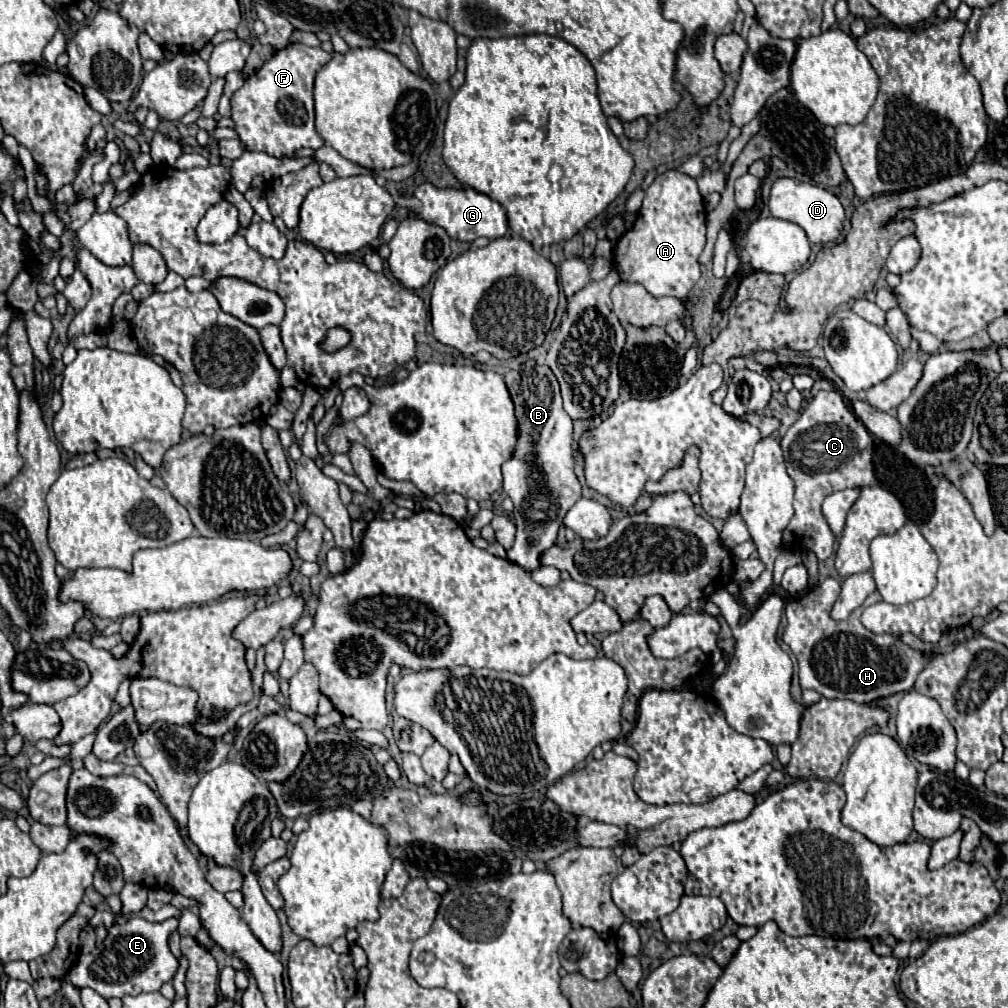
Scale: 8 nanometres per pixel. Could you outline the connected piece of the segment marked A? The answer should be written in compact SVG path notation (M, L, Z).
M684 172L658 174L644 194L634 226L618 240L614 262L620 280L642 284L654 298L684 298L700 278L698 256L706 242L706 210L696 180Z

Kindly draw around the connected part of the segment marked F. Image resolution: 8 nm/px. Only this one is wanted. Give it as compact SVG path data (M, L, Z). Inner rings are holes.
M288 44L236 90L230 98L232 122L244 150L260 150L276 158L292 158L300 148L322 148L324 140L314 128L314 76L332 58L322 48Z

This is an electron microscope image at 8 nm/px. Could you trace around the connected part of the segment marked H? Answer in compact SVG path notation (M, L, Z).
M826 578L818 588L786 604L788 624L784 628L782 640L790 646L790 650L798 658L800 686L804 690L806 688L816 690L828 700L838 698L860 704L870 704L874 700L912 690L918 672L924 670L924 666L930 662L930 656L926 658L922 652L906 646L896 636L874 634L862 626L860 612L866 606L882 600L878 592L868 596L868 600L860 608L856 608L846 620L830 618L838 594L840 594L840 582L836 578Z

